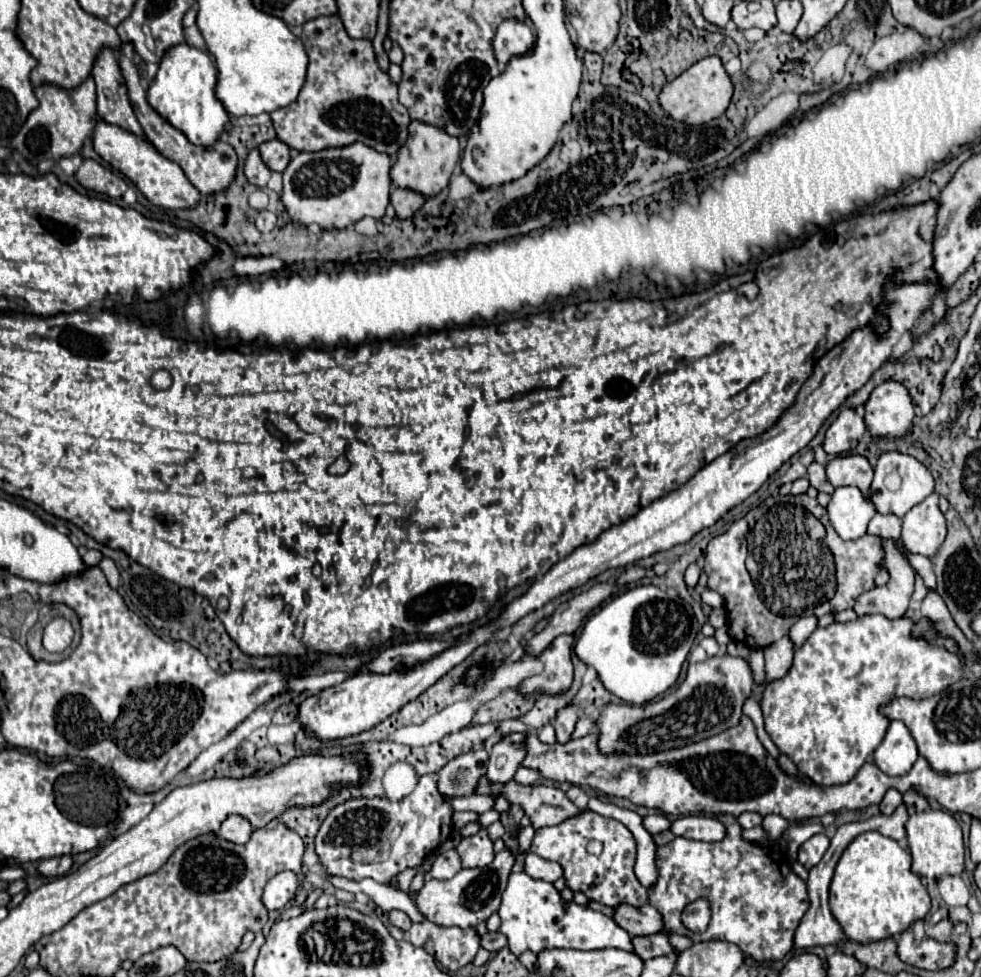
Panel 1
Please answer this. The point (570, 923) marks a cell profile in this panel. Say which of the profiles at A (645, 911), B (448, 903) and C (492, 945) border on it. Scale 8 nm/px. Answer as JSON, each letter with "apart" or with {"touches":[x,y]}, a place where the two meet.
{"A":{"touches":[615,922]},"B":{"touches":[503,892]},"C":{"touches":[505,936]}}

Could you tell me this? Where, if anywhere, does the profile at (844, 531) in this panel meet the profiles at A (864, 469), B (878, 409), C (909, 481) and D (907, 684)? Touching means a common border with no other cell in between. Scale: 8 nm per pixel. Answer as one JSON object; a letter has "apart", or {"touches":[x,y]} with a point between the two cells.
{"A":{"touches":[854,486]},"B":"apart","C":{"touches":[873,503]},"D":"apart"}

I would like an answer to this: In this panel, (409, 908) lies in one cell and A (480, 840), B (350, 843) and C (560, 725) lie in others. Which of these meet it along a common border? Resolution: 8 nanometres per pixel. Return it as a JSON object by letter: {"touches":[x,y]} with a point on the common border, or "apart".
{"A":"apart","B":{"touches":[357,880]},"C":"apart"}

